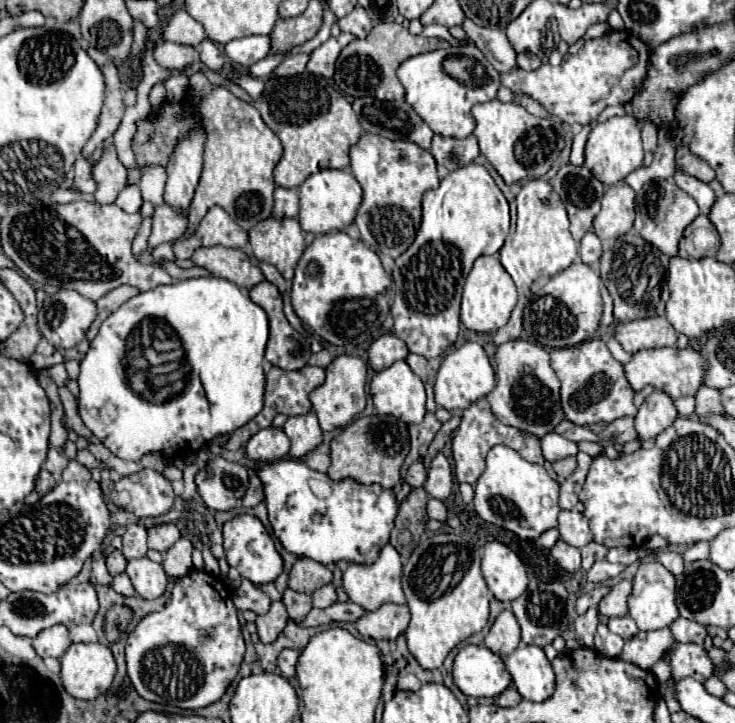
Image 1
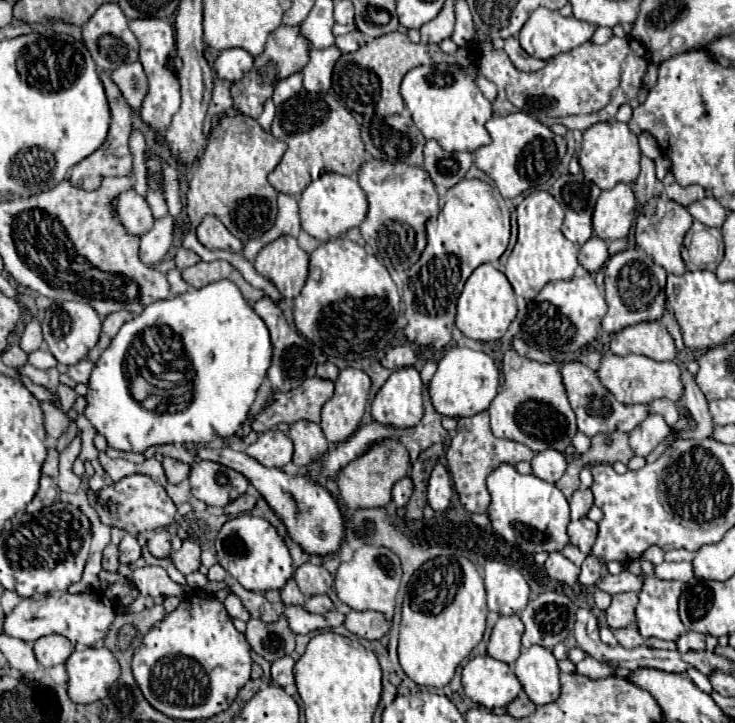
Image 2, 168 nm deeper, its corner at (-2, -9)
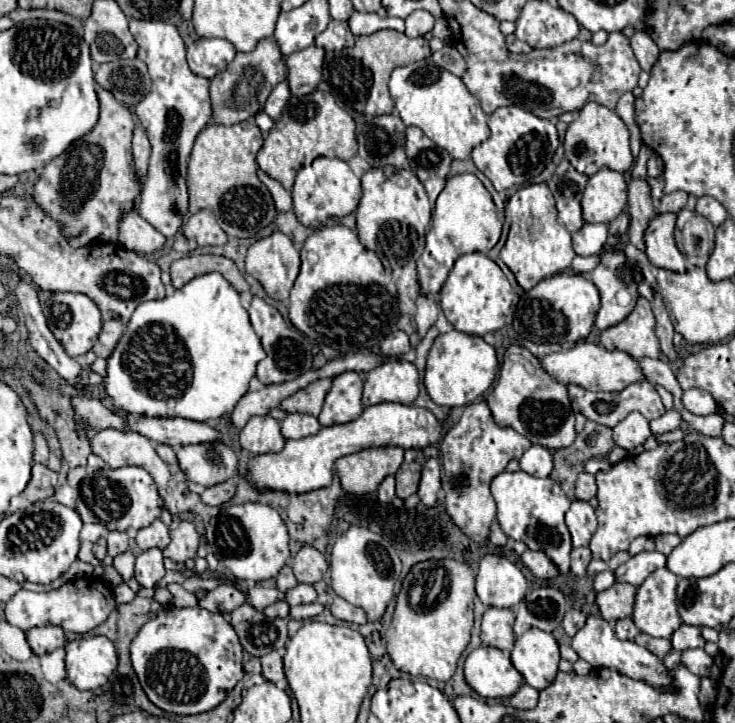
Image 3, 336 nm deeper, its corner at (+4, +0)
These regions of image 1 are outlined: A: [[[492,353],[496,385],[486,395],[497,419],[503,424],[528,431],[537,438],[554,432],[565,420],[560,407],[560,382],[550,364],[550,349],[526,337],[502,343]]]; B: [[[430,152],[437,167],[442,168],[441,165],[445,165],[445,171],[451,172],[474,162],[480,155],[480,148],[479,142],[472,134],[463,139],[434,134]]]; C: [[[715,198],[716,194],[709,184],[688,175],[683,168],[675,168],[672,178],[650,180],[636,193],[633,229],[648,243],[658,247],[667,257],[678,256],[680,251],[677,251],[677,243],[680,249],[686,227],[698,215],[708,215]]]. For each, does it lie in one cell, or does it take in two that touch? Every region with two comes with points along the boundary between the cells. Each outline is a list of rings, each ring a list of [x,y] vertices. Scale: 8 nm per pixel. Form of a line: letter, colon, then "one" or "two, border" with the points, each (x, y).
A: one
B: one
C: two, border (672, 177), (674, 184), (682, 188), (696, 202), (700, 213)

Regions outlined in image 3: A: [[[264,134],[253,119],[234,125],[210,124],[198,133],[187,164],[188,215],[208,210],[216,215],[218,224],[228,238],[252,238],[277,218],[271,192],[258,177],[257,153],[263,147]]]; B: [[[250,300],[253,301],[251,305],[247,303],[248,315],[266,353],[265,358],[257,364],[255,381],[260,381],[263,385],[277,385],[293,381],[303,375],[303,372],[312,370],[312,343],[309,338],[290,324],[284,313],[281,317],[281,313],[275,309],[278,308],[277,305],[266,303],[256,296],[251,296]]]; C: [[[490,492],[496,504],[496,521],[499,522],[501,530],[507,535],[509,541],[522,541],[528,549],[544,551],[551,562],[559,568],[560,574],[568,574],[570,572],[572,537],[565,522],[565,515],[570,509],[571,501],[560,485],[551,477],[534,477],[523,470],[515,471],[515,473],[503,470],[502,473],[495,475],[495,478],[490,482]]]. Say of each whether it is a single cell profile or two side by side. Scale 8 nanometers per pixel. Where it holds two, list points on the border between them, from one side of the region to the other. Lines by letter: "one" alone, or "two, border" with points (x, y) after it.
A: one
B: one
C: one

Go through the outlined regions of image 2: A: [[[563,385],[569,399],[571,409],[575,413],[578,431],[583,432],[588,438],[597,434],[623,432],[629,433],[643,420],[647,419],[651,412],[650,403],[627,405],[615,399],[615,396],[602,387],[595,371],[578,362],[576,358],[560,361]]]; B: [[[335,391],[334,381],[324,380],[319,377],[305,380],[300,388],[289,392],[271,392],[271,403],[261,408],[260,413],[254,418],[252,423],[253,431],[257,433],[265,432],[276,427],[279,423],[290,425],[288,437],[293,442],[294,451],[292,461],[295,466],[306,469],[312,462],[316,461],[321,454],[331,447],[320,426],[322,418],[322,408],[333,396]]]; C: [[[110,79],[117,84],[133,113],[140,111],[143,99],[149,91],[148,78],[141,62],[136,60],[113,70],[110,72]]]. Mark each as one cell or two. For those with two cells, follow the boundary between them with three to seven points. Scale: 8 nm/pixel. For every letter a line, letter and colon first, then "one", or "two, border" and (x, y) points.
A: one
B: two, border (319, 423), (301, 419), (289, 424)
C: one

